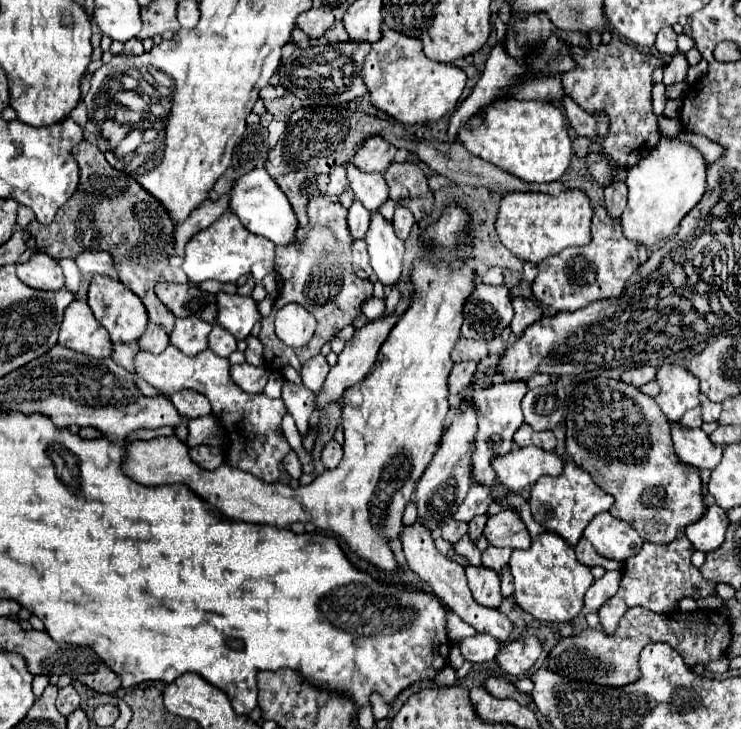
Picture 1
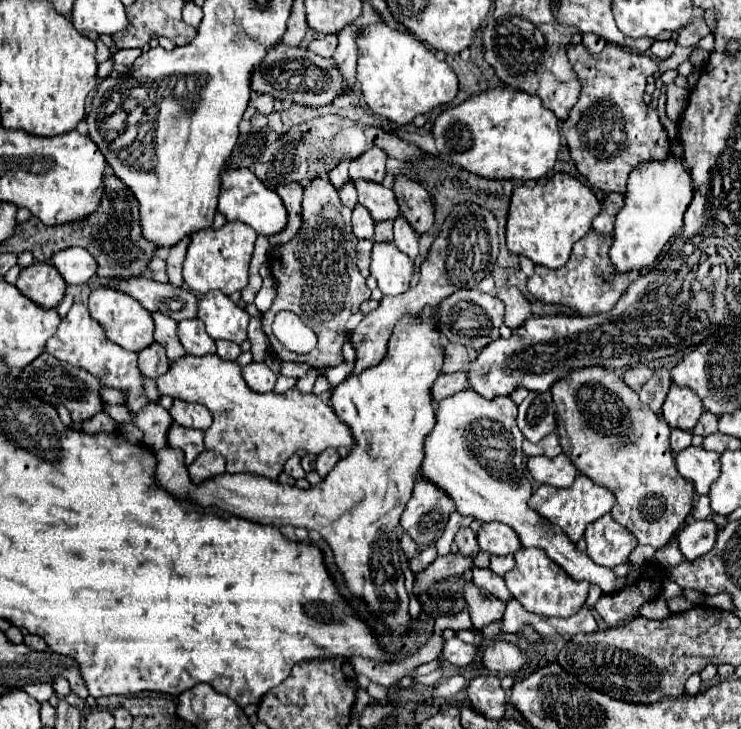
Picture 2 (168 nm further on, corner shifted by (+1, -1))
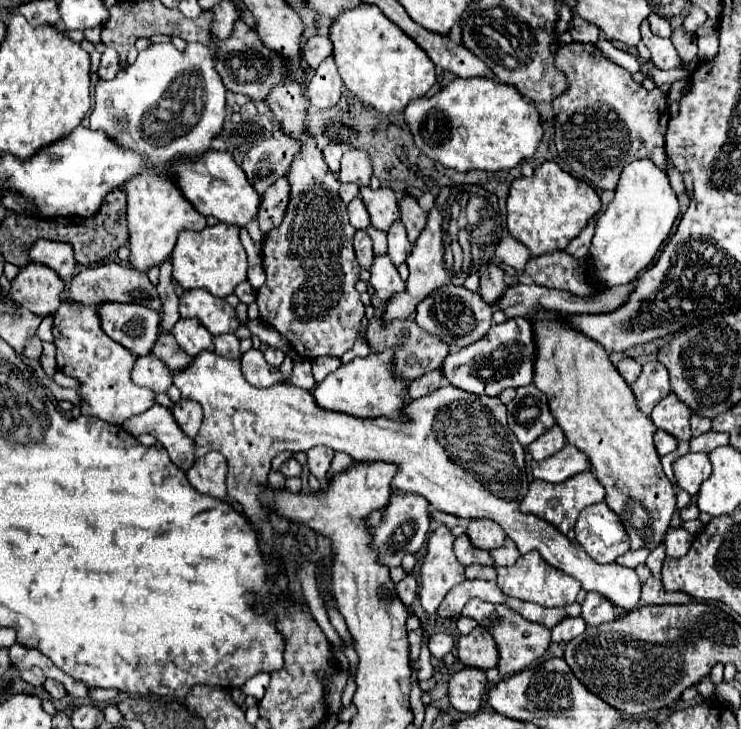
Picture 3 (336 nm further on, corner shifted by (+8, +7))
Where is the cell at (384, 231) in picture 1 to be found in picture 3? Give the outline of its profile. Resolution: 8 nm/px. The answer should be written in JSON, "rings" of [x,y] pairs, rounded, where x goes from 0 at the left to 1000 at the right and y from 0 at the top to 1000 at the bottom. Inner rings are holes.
{"rings":[[[506,350],[498,374],[501,374],[498,391],[506,396],[503,421],[506,421],[506,424],[517,424],[520,413],[522,413],[530,402],[544,399],[544,391],[547,391],[547,388],[544,388],[544,383],[538,380],[536,366],[528,361],[528,355],[525,355],[522,350]]]}

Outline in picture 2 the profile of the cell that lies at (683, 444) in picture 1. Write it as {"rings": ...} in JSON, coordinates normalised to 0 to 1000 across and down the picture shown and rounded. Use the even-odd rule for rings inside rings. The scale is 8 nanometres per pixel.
{"rings":[[[931,610],[912,624],[912,643],[926,660],[937,665],[942,682],[955,679],[958,665],[972,652],[972,624]]]}

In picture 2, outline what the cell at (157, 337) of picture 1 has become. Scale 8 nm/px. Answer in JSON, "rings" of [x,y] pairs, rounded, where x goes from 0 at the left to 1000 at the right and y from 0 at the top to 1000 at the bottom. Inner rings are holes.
{"rings":[[[208,471],[200,479],[192,479],[186,484],[186,503],[189,503],[189,512],[205,523],[211,523],[219,512],[224,512],[229,498],[219,473]]]}

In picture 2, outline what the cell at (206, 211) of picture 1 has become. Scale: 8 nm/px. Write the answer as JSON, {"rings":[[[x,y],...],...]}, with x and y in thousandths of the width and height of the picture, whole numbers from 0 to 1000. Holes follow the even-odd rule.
{"rings":[[[256,325],[246,328],[240,336],[229,339],[224,344],[224,374],[227,374],[227,388],[238,391],[238,394],[246,394],[248,385],[246,385],[246,358],[248,358],[248,350],[251,350],[251,339],[254,339],[254,331]]]}

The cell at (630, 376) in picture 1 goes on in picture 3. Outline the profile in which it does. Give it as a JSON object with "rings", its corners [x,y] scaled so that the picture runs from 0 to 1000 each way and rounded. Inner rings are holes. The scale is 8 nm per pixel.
{"rings":[[[843,490],[843,492],[838,492],[835,498],[833,498],[833,506],[835,506],[835,512],[841,514],[841,520],[852,528],[860,517],[862,517],[862,512],[865,512],[865,501],[857,495],[857,492],[852,492],[852,490]]]}

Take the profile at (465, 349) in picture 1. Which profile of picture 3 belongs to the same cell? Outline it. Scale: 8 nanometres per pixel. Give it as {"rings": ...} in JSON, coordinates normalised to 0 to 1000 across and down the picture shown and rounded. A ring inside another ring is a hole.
{"rings":[[[503,435],[495,449],[495,471],[506,481],[520,481],[520,476],[533,479],[533,495],[536,495],[536,514],[547,517],[549,523],[557,523],[584,506],[595,506],[601,490],[606,487],[606,473],[595,468],[592,462],[584,462],[574,451],[568,451],[557,440],[528,440],[528,446],[514,446],[511,435]]]}

